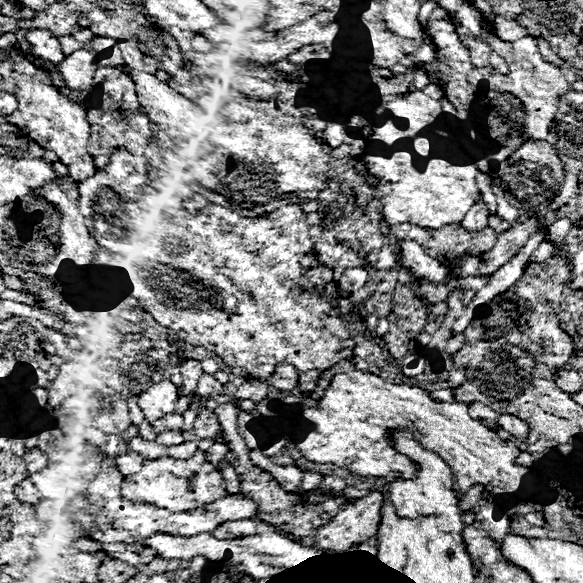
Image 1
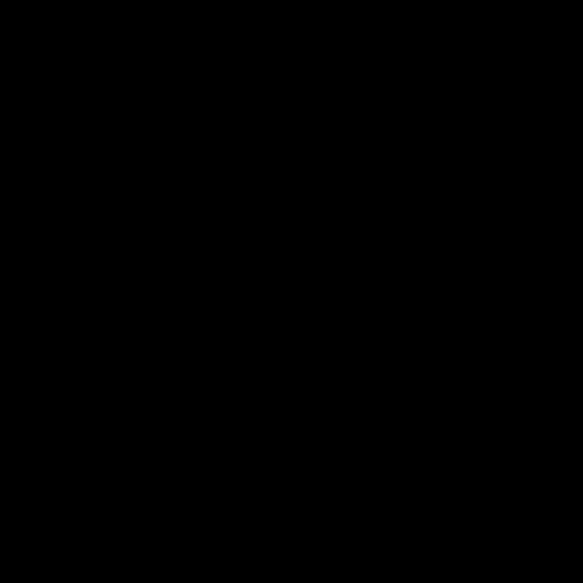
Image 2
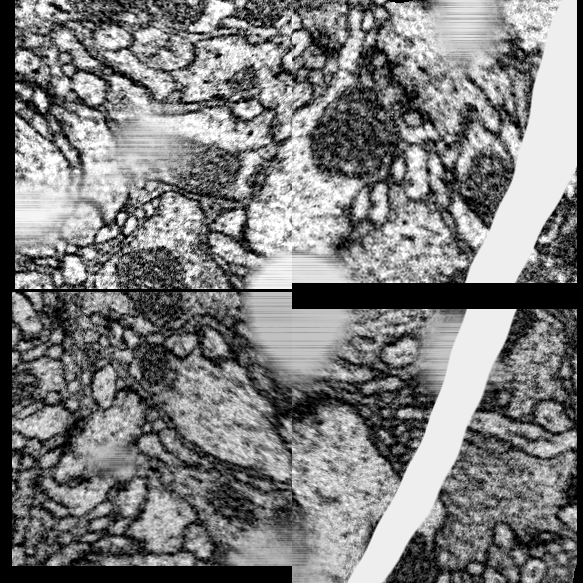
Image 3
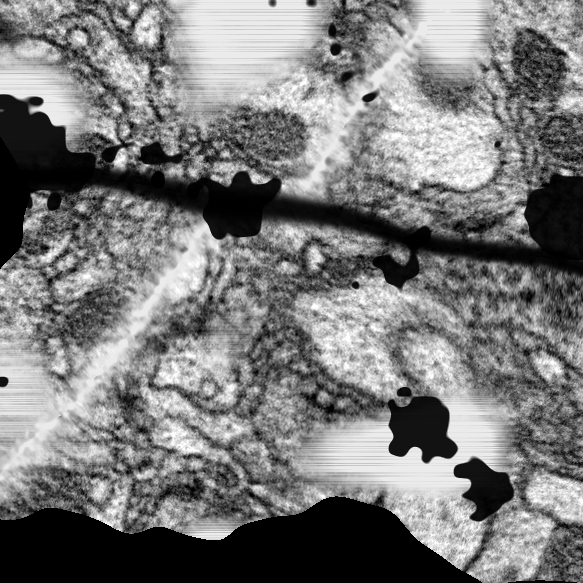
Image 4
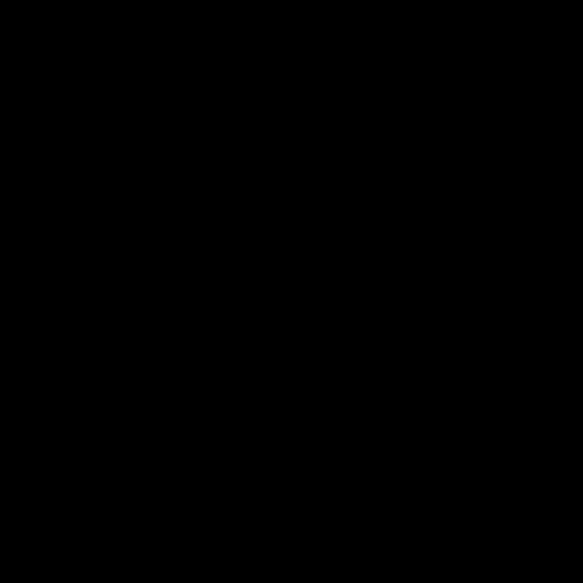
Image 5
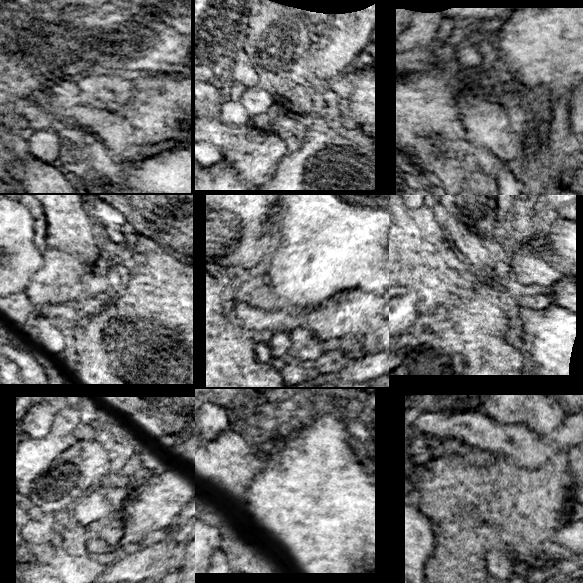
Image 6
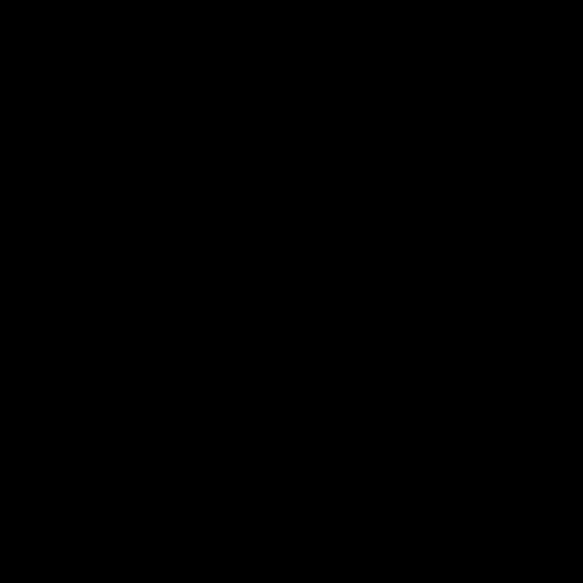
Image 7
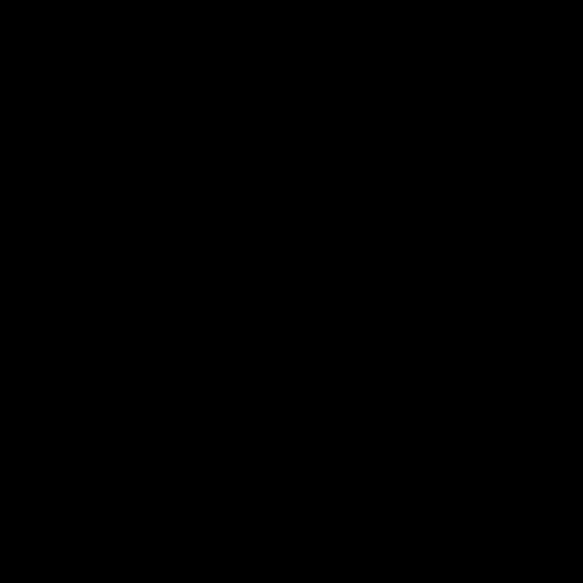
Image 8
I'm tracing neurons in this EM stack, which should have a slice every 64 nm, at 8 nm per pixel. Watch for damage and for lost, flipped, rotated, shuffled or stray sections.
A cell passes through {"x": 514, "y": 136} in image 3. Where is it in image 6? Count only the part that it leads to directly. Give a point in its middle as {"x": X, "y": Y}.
{"x": 510, "y": 193}

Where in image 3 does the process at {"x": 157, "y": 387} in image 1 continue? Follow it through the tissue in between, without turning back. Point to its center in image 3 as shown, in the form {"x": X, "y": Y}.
{"x": 104, "y": 387}

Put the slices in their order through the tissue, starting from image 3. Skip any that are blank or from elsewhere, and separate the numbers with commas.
3, 6, 4, 1

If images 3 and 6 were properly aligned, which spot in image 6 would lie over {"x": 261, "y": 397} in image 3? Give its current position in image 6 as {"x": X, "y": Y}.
{"x": 244, "y": 461}

